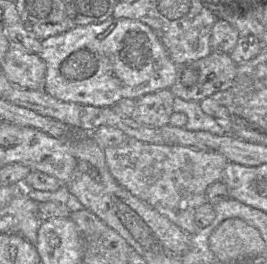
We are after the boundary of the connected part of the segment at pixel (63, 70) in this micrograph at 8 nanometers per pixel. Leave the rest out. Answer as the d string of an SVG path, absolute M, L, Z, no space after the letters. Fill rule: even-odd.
M113 18L85 26L75 26L71 30L51 36L41 42L39 57L46 63L43 91L64 101L89 106L111 107L121 99L139 97L170 89L176 80L177 66L171 60L166 48L146 24L129 18Z

